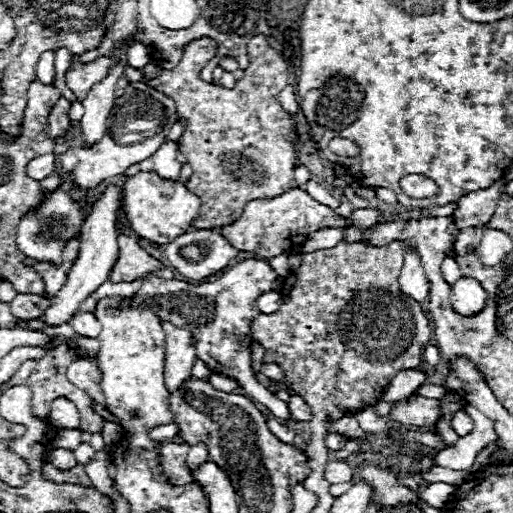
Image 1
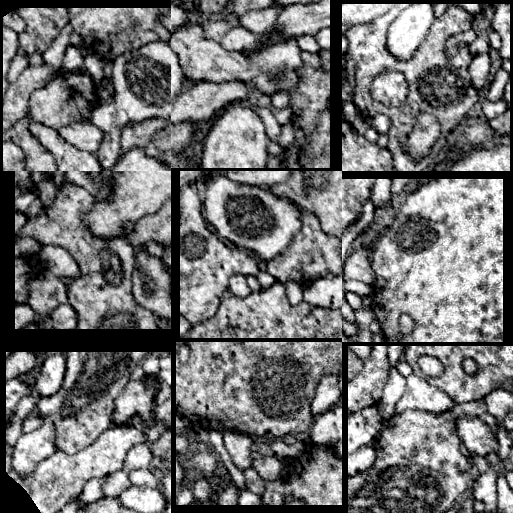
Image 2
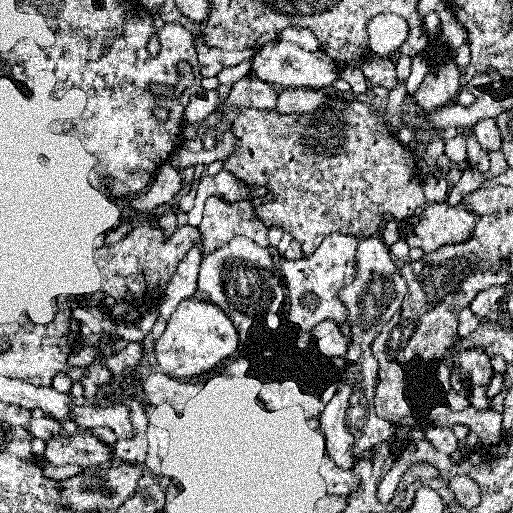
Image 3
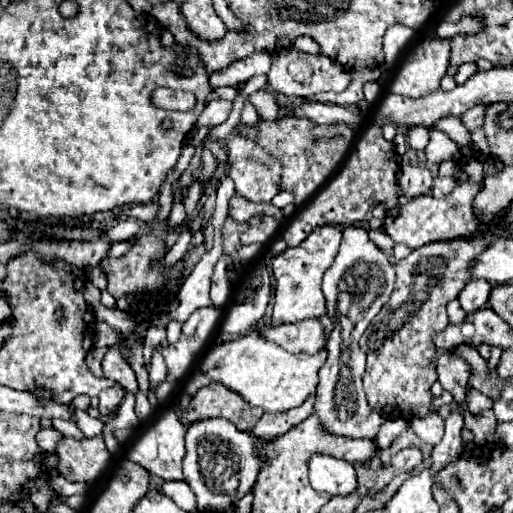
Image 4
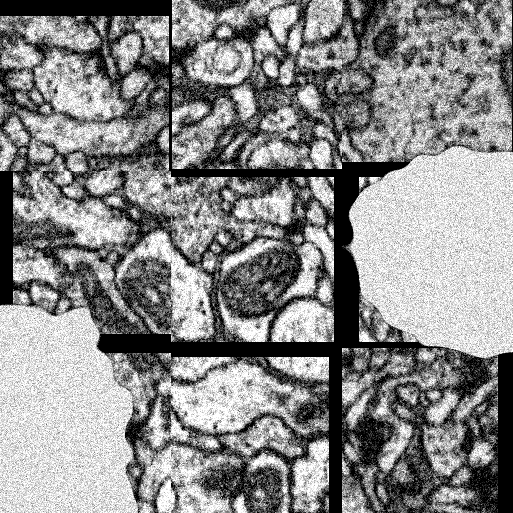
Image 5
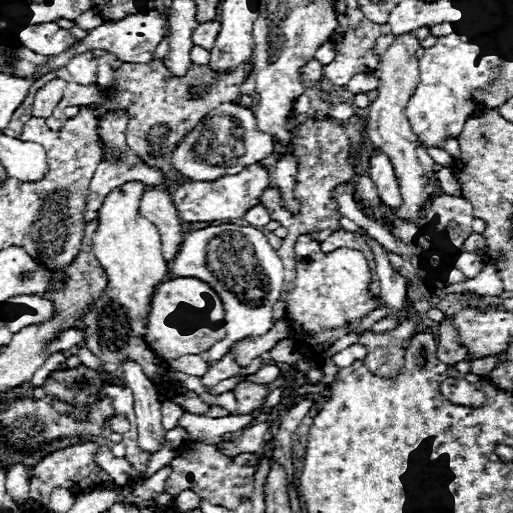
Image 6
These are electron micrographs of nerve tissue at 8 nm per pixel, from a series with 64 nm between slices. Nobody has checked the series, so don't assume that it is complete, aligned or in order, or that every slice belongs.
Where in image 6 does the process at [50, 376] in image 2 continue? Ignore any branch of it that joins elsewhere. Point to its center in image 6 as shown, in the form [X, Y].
[205, 33]

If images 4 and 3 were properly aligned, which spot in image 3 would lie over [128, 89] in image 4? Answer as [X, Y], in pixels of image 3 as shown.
[118, 82]

